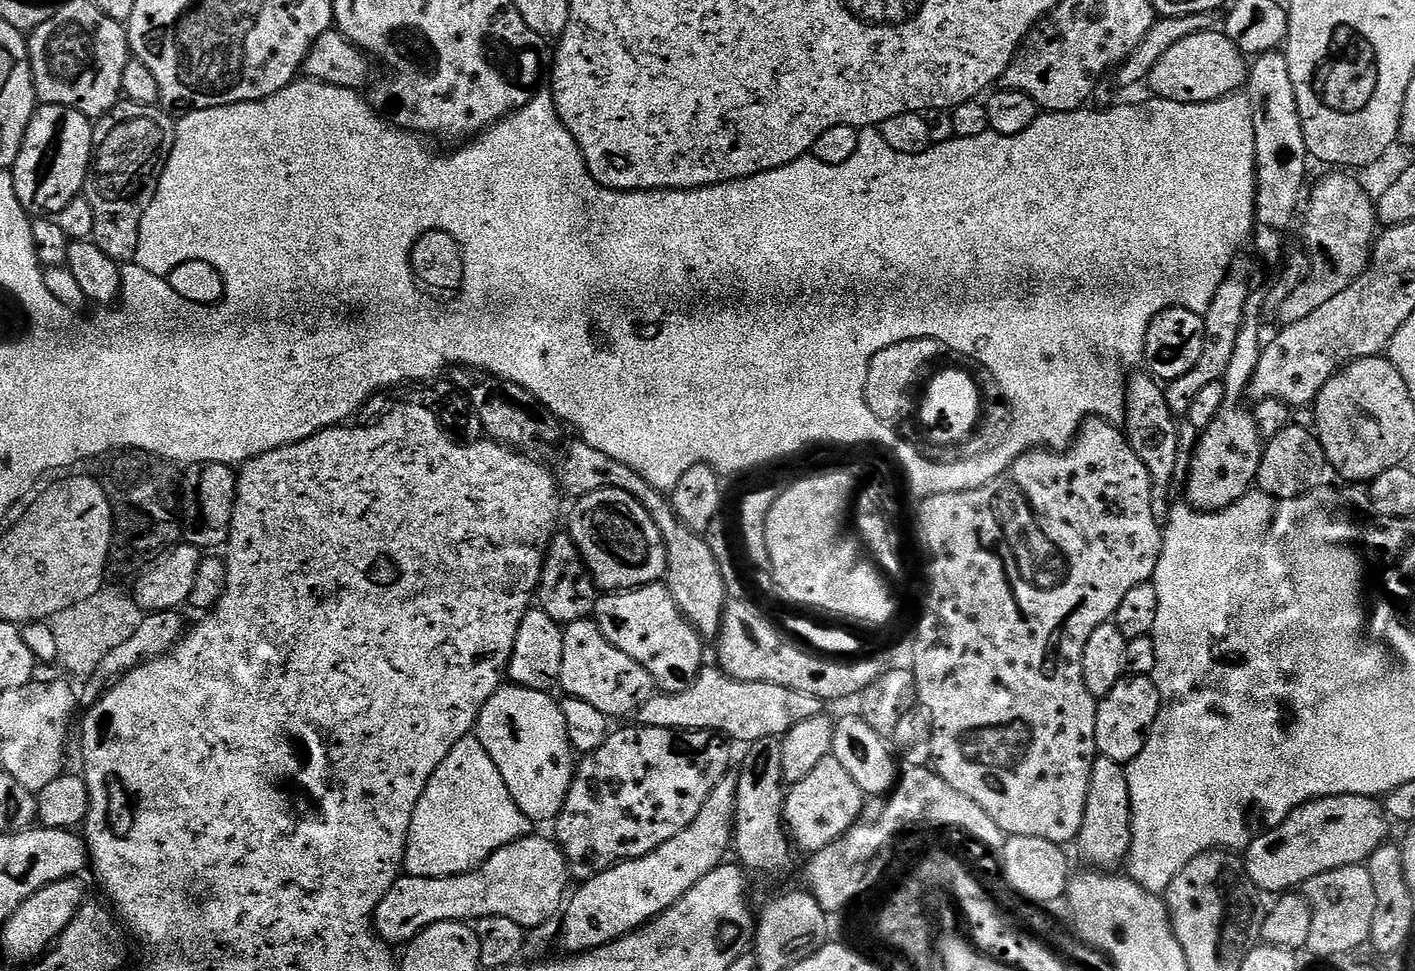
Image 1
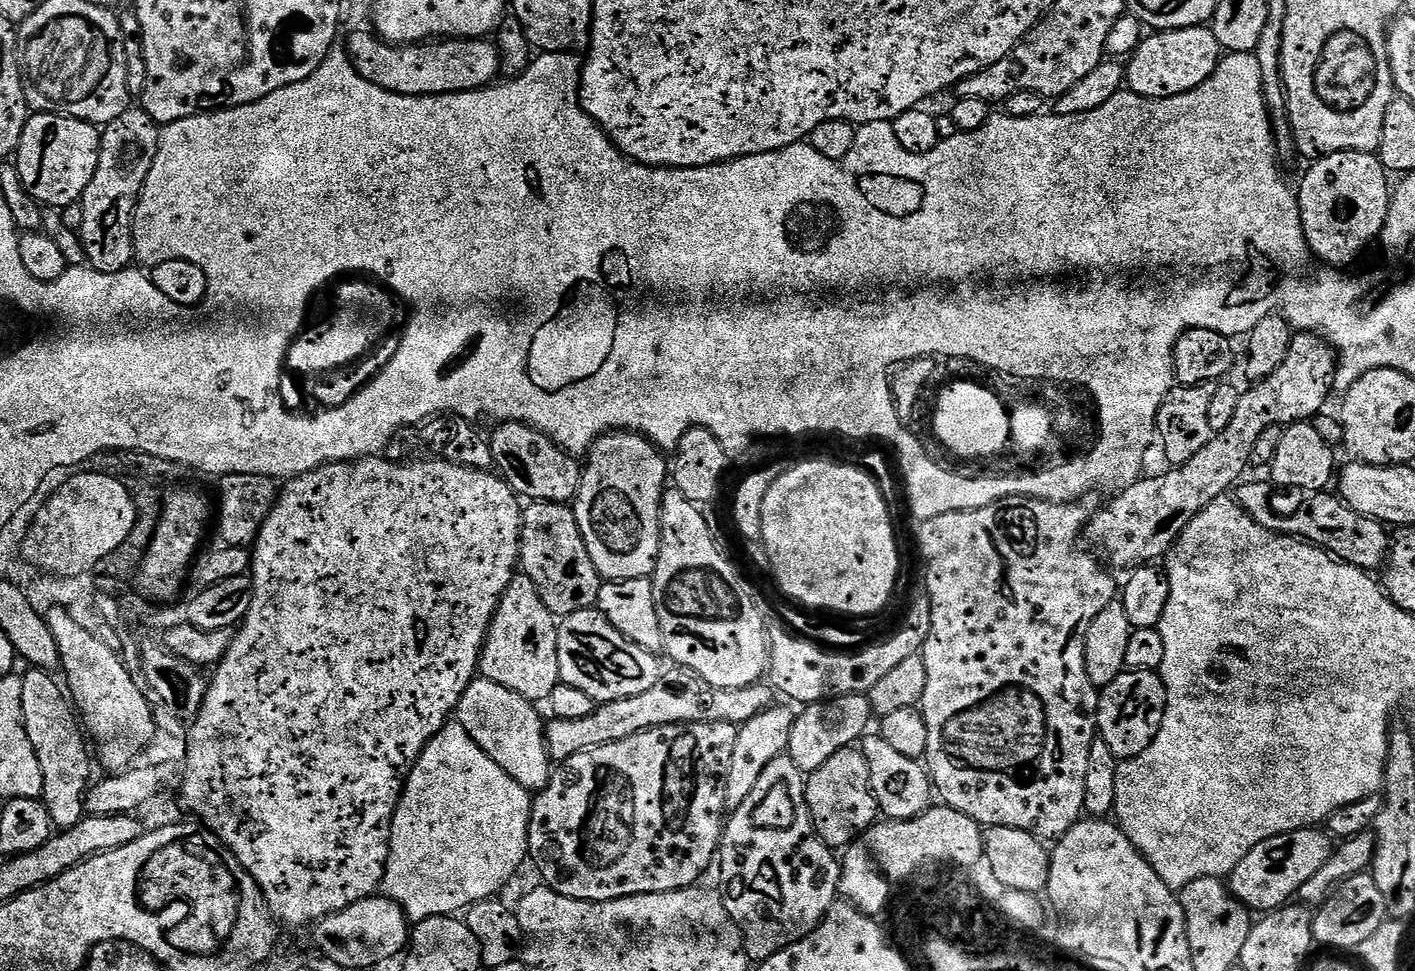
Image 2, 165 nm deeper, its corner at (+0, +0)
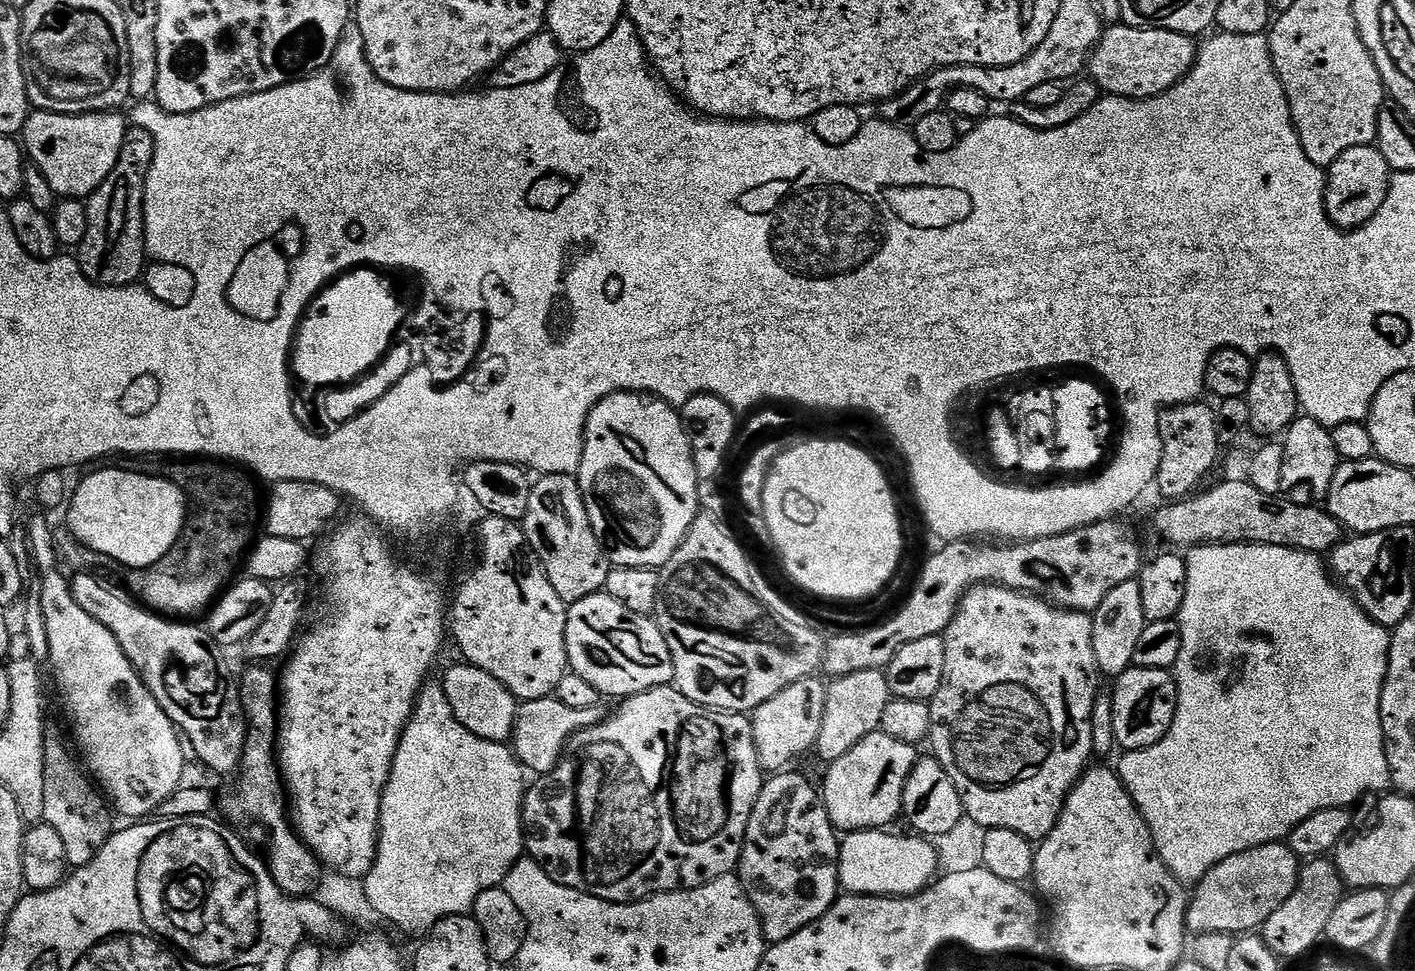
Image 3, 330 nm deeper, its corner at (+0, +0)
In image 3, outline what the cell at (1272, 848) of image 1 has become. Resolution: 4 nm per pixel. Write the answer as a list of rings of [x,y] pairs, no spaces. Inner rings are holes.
[[[1287,843],[1263,844],[1218,862],[1210,874],[1191,889],[1187,931],[1206,934],[1252,934],[1263,929],[1266,918],[1290,898],[1300,877],[1301,861]]]

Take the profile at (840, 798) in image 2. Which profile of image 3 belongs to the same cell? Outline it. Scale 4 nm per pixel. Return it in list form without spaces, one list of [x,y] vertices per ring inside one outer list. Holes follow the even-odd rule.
[[[877,730],[862,738],[854,750],[846,750],[842,758],[831,761],[824,776],[822,795],[832,825],[847,834],[884,830],[896,819],[899,821],[904,806],[904,787],[918,759],[916,752],[917,745],[898,742],[898,738],[890,738],[890,734]]]

